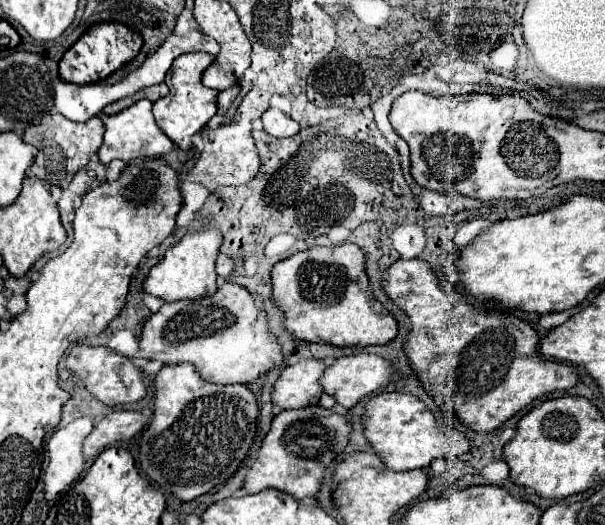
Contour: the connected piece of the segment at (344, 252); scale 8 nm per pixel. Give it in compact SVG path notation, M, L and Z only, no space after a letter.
M341 244L341 246L315 246L305 252L297 252L295 256L281 260L273 266L273 300L285 310L287 330L307 342L327 342L333 346L369 346L369 344L387 344L397 336L397 320L391 312L373 296L369 288L365 252L357 244Z

